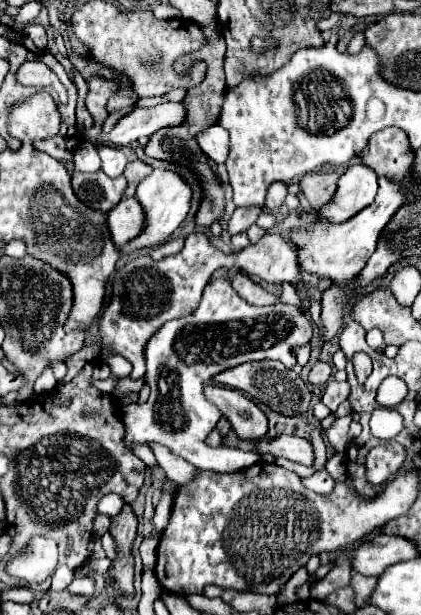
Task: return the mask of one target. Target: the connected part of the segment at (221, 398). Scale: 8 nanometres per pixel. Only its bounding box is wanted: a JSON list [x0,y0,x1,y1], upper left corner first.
[205,384,269,442]

